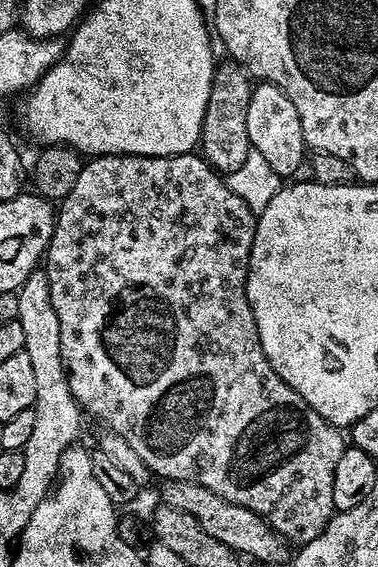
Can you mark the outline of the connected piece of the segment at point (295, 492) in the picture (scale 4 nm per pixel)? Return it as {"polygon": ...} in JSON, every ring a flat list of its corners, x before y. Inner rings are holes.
{"polygon":[[186,152,180,156,96,156,88,159,83,167,87,169,87,188,91,188,91,192,87,192,87,200,111,200,111,212,107,212,107,204,87,204,87,232,91,232,91,236,87,236,87,240,63,240,63,264,55,264,55,268,51,268,50,272,46,273,49,278,49,294,53,302,53,310,57,310,57,322,61,330,63,367,67,370,67,381,80,409,86,415,88,412,89,415,96,416,101,423,107,424,103,426,117,433,121,438,125,438,125,442,129,442,129,446,133,446,133,451,137,453,137,458,141,458,141,462,145,462,145,466,151,469,156,477,159,476,163,480,197,482,201,486,213,490,213,494,221,494,221,498,253,510,263,517,273,530,280,532,284,540,288,542,296,540,296,545,299,546,313,542,313,538,317,538,321,534,321,530,325,530,325,526,330,522,335,512,335,507,333,506,333,474,337,470,337,462,341,459,341,454,345,447,345,436,335,425,329,424,325,418,321,418,321,414,317,414,317,410,313,410,304,402,301,394,294,392,277,375,271,363,267,361,267,355,263,353,261,338,257,334,257,322,253,318,253,310,247,301,247,267,249,266,251,247,255,237,256,213,251,212,249,206,245,206,245,202,241,198,237,198,237,194,233,194,233,190,228,187,224,177,216,172,203,159,202,155,195,152],[99,184,127,184,127,208,123,208,123,212,127,212,127,236,123,236,123,240,119,240,119,244,115,244,115,232,111,232,111,236,107,236,107,252,99,252,99,224,103,224,103,228,107,228,107,224,111,224,111,216,115,216,115,200,123,200,123,192,115,192,115,188,99,188]]}

